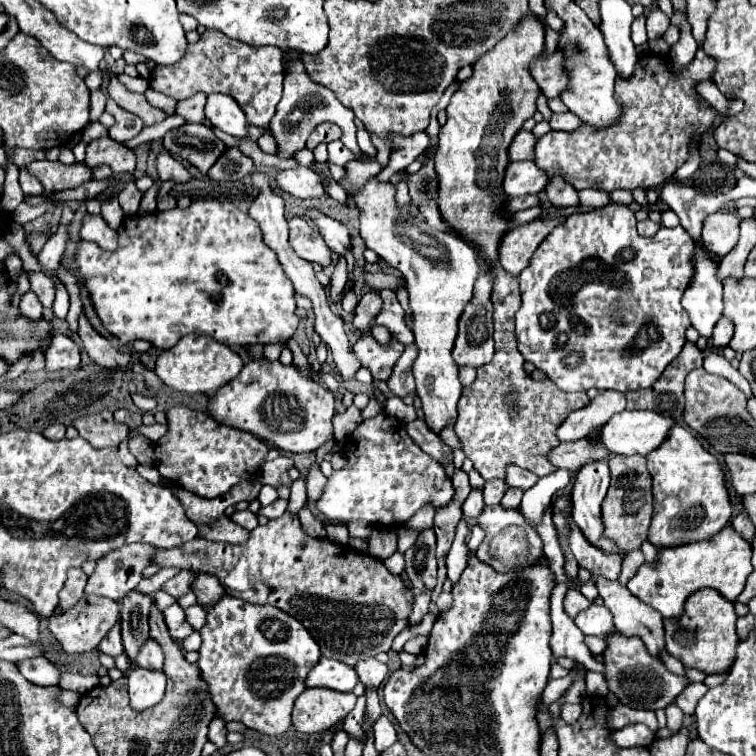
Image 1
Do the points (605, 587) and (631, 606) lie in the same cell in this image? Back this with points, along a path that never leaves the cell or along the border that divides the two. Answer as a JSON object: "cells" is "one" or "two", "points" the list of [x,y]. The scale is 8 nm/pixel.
{"cells":"one","points":[[619,594]]}

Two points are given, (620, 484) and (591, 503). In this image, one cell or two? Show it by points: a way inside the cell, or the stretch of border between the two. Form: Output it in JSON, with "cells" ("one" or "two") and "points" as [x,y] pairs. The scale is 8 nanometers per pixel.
{"cells":"two","points":[[608,462],[611,482],[607,496],[602,504],[604,534],[607,537],[613,538],[617,547],[620,547],[626,554]]}

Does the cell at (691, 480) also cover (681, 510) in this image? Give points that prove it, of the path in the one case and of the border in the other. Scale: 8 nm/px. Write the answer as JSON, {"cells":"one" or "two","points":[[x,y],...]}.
{"cells":"one","points":[[693,495]]}

